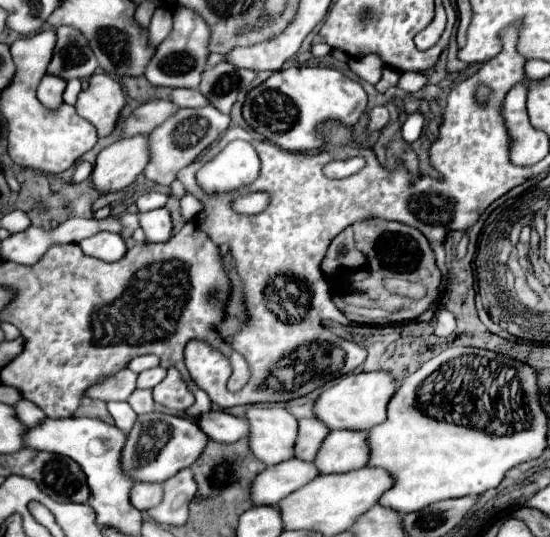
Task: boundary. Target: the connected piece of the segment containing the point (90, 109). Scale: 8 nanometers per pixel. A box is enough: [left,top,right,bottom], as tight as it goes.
[75,73,123,137]

